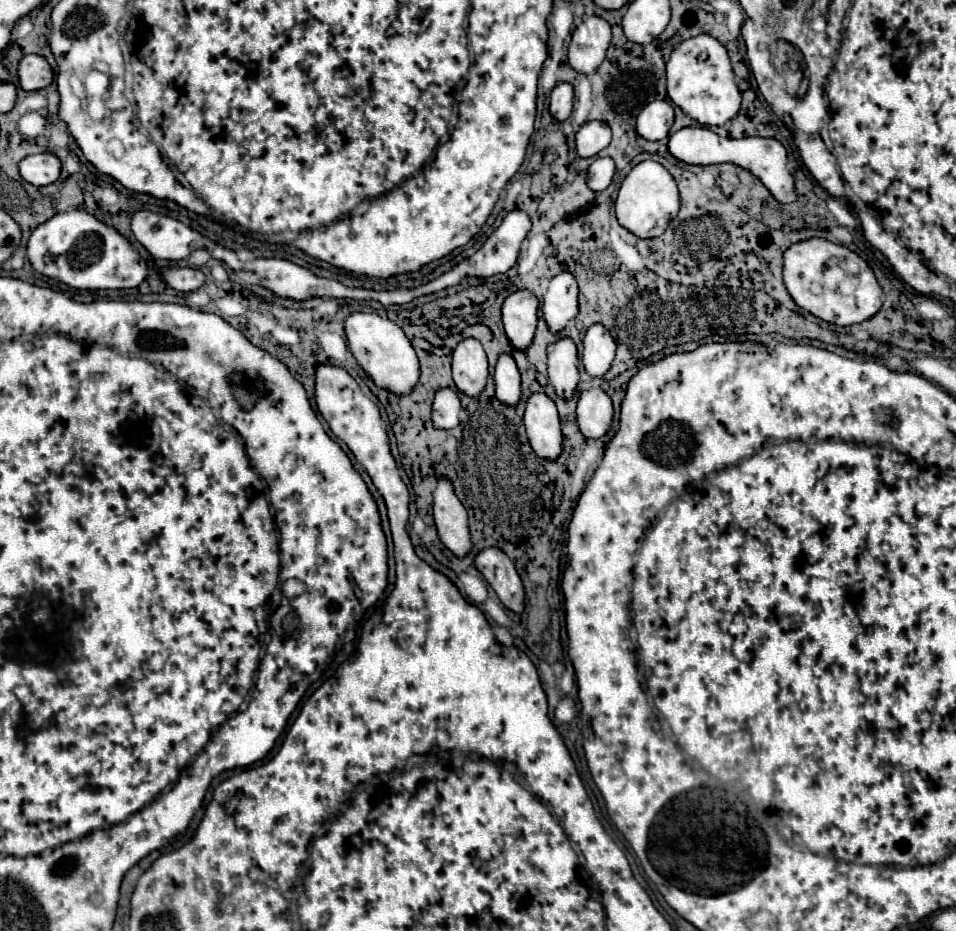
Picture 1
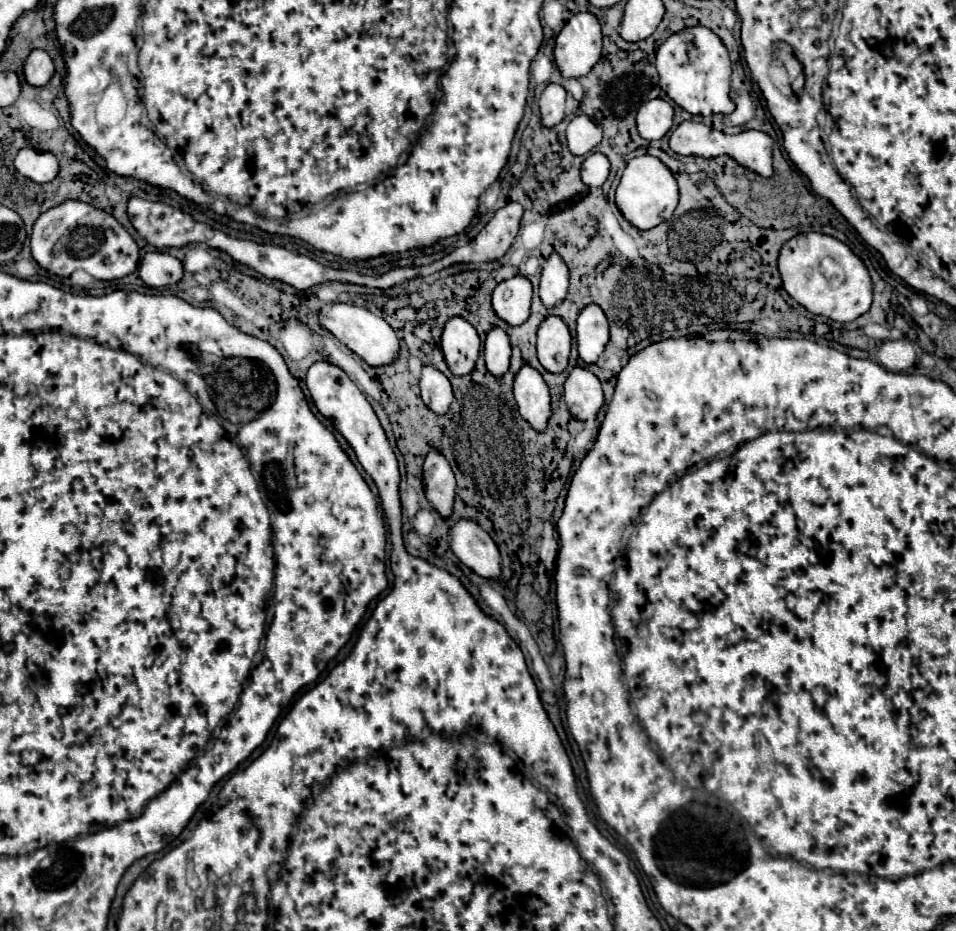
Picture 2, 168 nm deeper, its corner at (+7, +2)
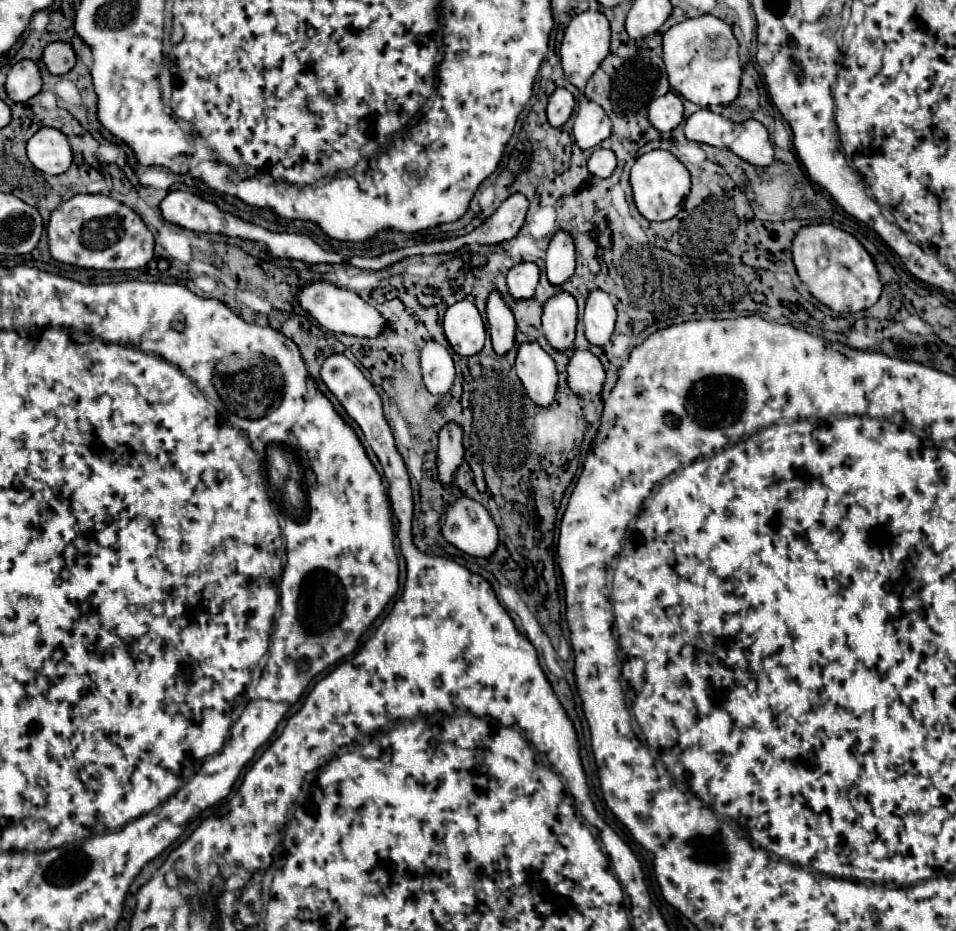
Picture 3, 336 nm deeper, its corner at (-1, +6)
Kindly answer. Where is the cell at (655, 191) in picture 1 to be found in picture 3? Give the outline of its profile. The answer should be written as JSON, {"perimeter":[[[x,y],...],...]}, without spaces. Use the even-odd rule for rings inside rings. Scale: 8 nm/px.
{"perimeter":[[[656,149],[636,159],[630,173],[630,185],[640,215],[646,217],[648,221],[666,221],[672,219],[682,209],[684,199],[690,191],[690,173],[670,151]]]}

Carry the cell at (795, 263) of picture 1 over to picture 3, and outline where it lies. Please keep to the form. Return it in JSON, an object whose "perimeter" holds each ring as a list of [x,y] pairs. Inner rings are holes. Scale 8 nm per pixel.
{"perimeter":[[[806,225],[798,231],[792,243],[792,261],[800,281],[808,291],[826,307],[838,313],[854,313],[872,307],[880,293],[882,283],[870,253],[856,237],[834,225]]]}

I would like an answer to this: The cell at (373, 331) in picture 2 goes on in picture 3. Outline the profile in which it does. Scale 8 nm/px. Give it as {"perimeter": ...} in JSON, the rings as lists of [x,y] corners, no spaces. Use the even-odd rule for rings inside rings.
{"perimeter":[[[310,283],[300,287],[298,291],[298,303],[328,331],[332,333],[344,333],[344,335],[354,335],[354,337],[368,337],[376,339],[388,329],[388,321],[382,317],[382,313],[366,303],[362,297],[348,289],[334,287],[330,283]]]}

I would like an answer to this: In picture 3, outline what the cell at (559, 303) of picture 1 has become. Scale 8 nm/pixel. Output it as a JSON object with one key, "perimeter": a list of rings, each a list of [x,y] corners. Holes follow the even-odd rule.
{"perimeter":[[[558,231],[546,249],[546,273],[552,285],[562,285],[574,275],[574,243],[570,233]]]}

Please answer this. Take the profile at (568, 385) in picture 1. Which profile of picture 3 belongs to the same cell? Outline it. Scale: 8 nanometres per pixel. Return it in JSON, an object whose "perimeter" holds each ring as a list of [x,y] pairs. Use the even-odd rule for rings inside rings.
{"perimeter":[[[560,293],[552,297],[544,305],[542,313],[542,331],[556,351],[568,351],[574,345],[576,337],[576,299],[568,293]]]}

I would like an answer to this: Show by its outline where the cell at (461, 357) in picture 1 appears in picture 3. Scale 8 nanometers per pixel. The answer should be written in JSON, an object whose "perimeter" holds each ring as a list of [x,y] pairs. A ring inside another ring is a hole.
{"perimeter":[[[458,301],[450,305],[442,325],[450,347],[458,355],[472,357],[482,351],[486,341],[486,329],[478,309],[470,301]]]}

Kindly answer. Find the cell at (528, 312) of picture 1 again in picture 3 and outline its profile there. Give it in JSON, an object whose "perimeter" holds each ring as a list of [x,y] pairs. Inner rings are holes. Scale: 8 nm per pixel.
{"perimeter":[[[518,263],[506,275],[508,291],[516,301],[532,299],[538,287],[538,265],[536,263]]]}

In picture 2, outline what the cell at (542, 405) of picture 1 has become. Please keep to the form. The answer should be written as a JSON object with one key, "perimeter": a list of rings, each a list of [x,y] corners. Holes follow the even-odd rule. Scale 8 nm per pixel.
{"perimeter":[[[522,365],[514,377],[514,397],[520,415],[538,431],[544,431],[550,419],[548,385],[532,365]]]}

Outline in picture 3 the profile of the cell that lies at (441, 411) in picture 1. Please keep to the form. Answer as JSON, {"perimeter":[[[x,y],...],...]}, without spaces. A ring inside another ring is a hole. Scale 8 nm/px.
{"perimeter":[[[426,341],[422,347],[422,377],[432,395],[444,395],[454,383],[454,361],[450,353],[436,341]]]}

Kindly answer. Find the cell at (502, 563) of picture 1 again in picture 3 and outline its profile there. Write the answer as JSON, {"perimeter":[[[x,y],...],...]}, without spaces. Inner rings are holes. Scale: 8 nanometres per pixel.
{"perimeter":[[[466,497],[446,509],[442,535],[472,557],[490,557],[498,549],[498,527],[492,517],[480,503]]]}

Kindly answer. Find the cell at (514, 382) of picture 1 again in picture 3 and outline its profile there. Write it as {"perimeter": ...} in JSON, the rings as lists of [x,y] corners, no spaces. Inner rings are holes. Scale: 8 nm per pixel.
{"perimeter":[[[490,293],[488,305],[486,305],[486,315],[490,323],[490,337],[492,337],[492,347],[498,355],[506,355],[514,347],[514,333],[516,333],[516,323],[512,311],[506,307],[504,299],[500,293]]]}

